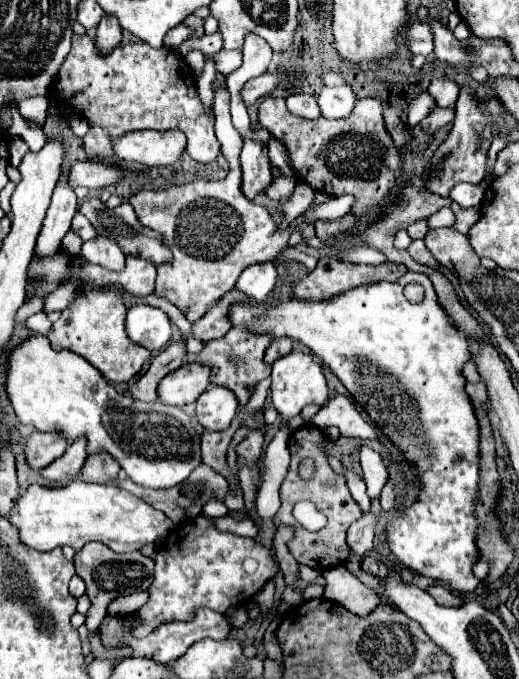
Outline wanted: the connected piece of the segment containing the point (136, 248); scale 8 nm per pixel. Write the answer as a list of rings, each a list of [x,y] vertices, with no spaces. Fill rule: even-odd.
[[[92,197],[92,199],[84,201],[84,203],[78,207],[78,211],[92,223],[92,227],[96,227],[98,235],[104,235],[104,237],[108,237],[108,239],[116,239],[116,243],[120,245],[120,249],[124,251],[124,255],[140,255],[140,257],[144,257],[144,259],[154,261],[156,265],[172,259],[172,253],[164,247],[160,233],[150,231],[150,229],[146,229],[144,225],[140,225],[140,221],[138,221],[138,217],[136,217],[136,213],[134,213],[134,209],[132,209],[130,203],[122,203],[120,207],[110,209],[110,207],[106,207],[98,197]]]

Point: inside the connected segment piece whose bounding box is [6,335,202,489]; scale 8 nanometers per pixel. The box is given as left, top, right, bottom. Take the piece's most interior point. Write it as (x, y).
(155, 444)

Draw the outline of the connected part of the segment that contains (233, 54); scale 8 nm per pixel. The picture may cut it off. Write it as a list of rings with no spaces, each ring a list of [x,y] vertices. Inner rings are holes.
[[[222,49],[220,53],[214,55],[214,63],[216,63],[216,69],[222,75],[230,75],[232,71],[236,71],[240,67],[242,51],[226,51],[226,49]]]

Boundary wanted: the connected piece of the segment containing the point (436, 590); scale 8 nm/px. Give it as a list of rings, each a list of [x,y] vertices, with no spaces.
[[[436,585],[436,587],[430,587],[428,589],[430,595],[440,603],[440,605],[454,605],[454,607],[460,607],[460,603],[464,603],[460,597],[456,597],[454,593],[450,593],[446,587],[442,585]]]

